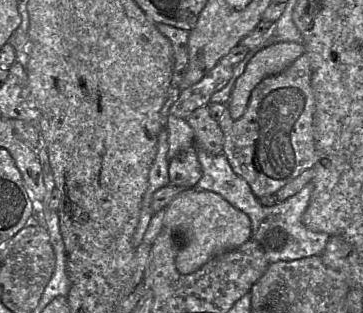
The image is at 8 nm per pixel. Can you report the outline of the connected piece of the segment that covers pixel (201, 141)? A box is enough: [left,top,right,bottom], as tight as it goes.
[186,106,224,155]

